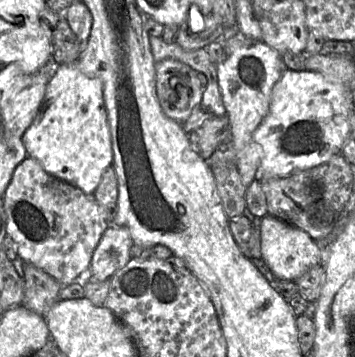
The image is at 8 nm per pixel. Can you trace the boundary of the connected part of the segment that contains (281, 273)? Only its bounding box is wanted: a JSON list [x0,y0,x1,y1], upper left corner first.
[261,215,322,281]

